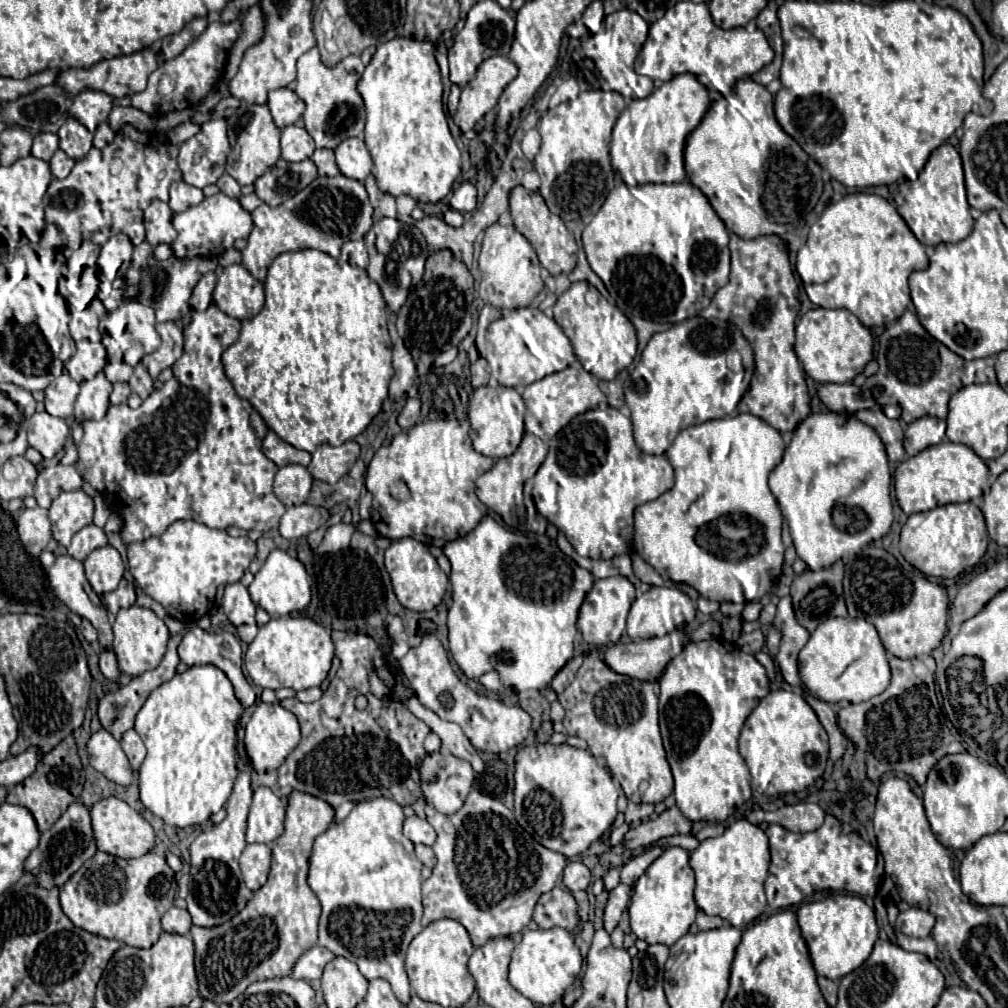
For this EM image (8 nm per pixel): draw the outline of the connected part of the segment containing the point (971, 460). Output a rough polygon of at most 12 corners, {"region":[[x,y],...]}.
{"region":[[940,442],[900,462],[894,492],[910,516],[968,502],[988,466],[968,446]]}

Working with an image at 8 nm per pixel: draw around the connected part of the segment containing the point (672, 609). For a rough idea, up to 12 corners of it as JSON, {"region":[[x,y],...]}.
{"region":[[652,586],[630,608],[632,640],[694,622],[696,604],[678,588]]}

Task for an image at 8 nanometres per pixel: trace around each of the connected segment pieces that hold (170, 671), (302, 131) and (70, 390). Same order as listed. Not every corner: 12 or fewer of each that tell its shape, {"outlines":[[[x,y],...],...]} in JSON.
{"outlines":[[[182,634],[168,640],[158,668],[98,702],[102,728],[120,740],[154,688],[176,674]],[[300,124],[282,128],[282,158],[302,162],[314,152]],[[66,372],[46,388],[46,412],[74,414],[78,382]]]}

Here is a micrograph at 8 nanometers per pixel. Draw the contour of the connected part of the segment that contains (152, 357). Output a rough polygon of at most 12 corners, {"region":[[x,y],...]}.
{"region":[[156,324],[162,346],[142,358],[152,378],[182,356],[182,330]]}

